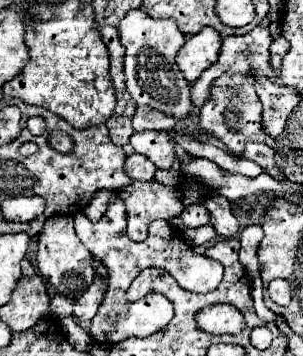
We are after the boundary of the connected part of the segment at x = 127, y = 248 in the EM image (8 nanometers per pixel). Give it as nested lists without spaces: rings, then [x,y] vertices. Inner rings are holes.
[[[114,199],[108,205],[108,211],[104,213],[104,217],[96,223],[88,221],[86,217],[74,217],[74,227],[76,227],[80,241],[86,245],[86,249],[98,261],[102,261],[104,267],[108,269],[108,289],[112,287],[114,291],[124,291],[124,297],[126,297],[128,285],[146,267],[162,267],[162,269],[170,271],[176,277],[176,281],[192,293],[210,293],[220,285],[222,265],[210,257],[194,253],[192,247],[180,235],[180,231],[178,229],[174,231],[166,221],[152,221],[150,231],[148,231],[148,239],[142,243],[128,239],[128,235],[126,235],[126,209],[124,209],[124,203],[120,199]]]

